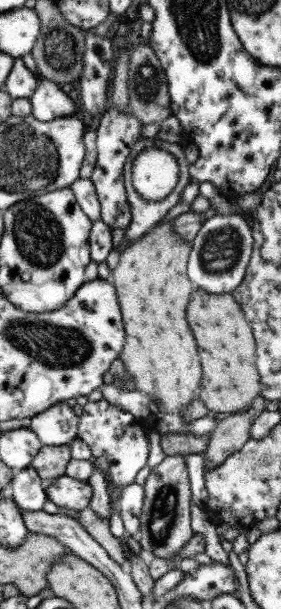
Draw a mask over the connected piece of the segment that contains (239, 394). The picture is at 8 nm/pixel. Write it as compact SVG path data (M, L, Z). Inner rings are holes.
M198 289L192 293L186 307L186 321L202 361L198 399L208 411L234 414L247 409L259 395L261 385L254 369L254 339L236 301L229 293L204 293Z

